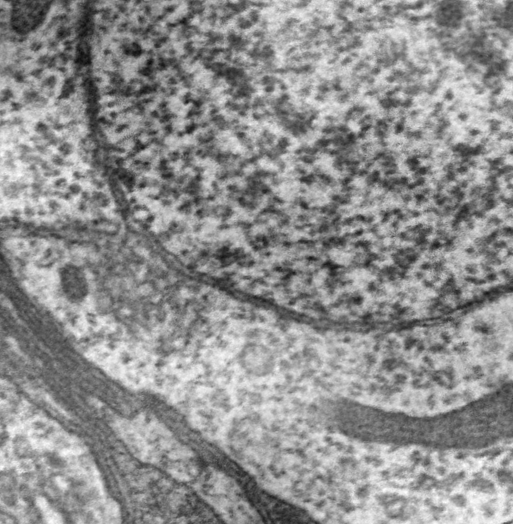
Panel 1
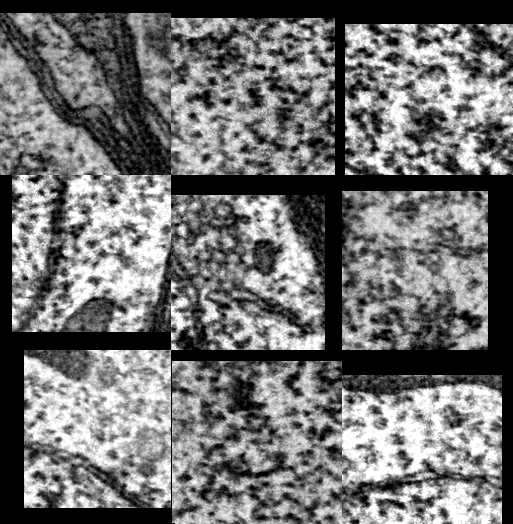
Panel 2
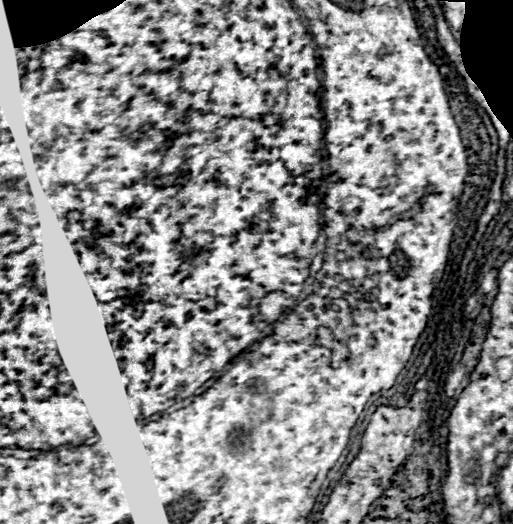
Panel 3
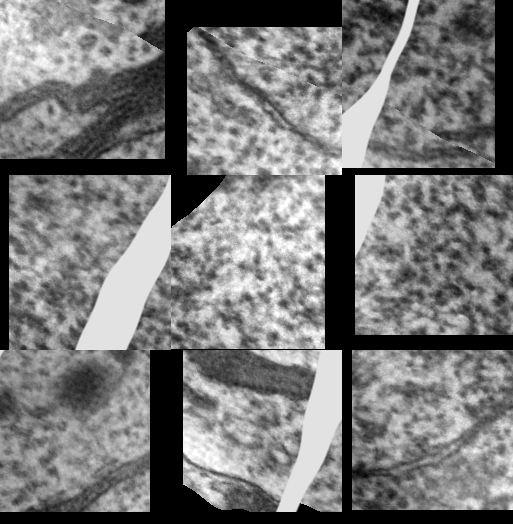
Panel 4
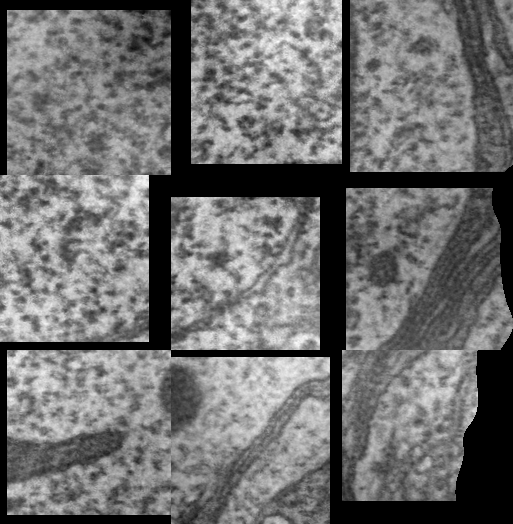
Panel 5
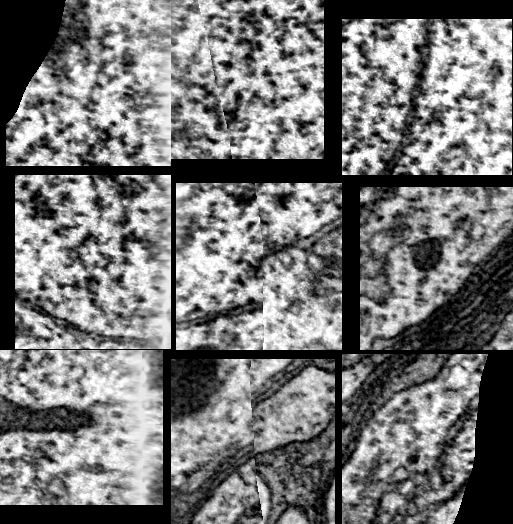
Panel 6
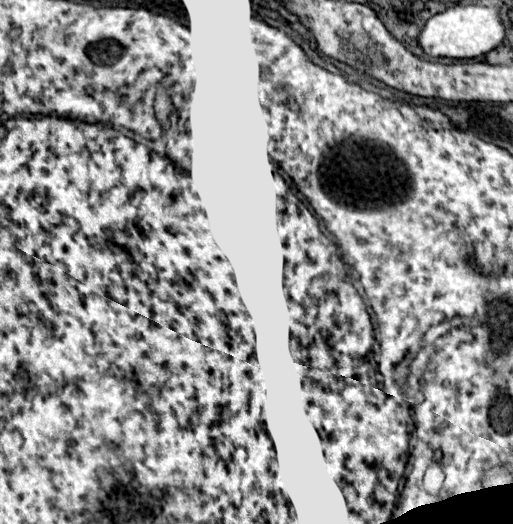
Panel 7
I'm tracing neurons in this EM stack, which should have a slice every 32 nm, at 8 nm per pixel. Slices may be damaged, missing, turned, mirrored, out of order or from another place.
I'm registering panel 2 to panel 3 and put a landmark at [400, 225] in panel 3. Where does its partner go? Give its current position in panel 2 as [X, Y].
[272, 299]

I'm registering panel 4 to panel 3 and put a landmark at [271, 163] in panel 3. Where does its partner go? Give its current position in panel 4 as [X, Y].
[469, 360]

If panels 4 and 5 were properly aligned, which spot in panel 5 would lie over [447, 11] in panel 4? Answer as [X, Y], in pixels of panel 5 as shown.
[139, 188]

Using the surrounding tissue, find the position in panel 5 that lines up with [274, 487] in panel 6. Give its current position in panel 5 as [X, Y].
[301, 521]

